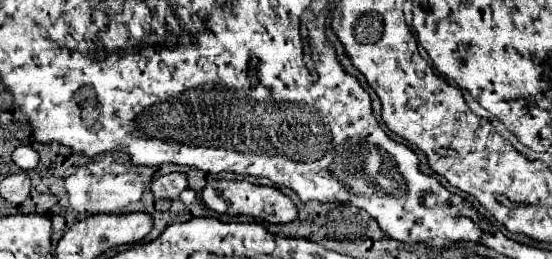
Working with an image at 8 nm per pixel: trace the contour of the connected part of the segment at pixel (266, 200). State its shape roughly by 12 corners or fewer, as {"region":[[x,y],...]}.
{"region":[[211,180],[201,200],[213,212],[271,224],[297,218],[275,186]]}

